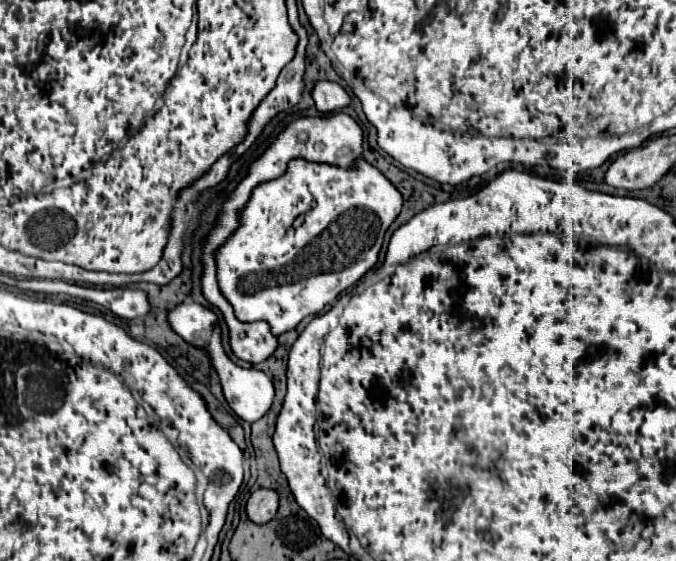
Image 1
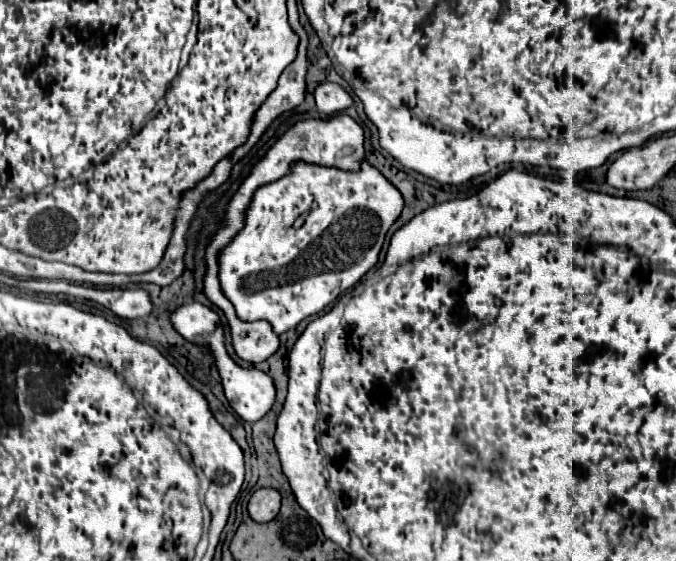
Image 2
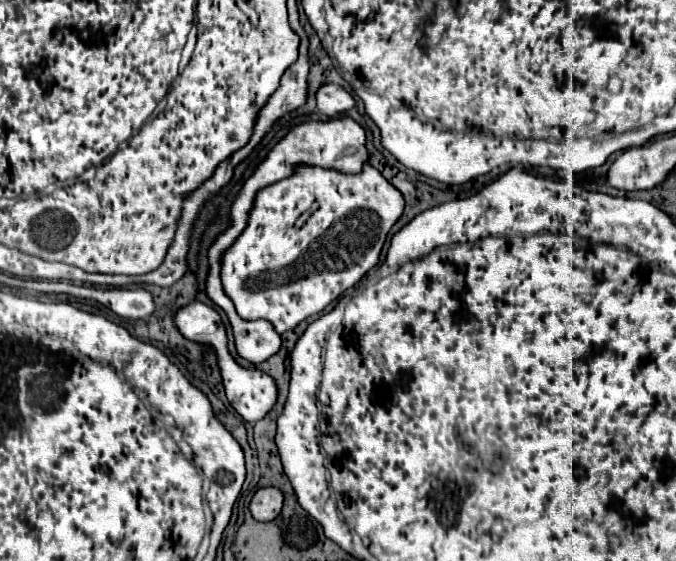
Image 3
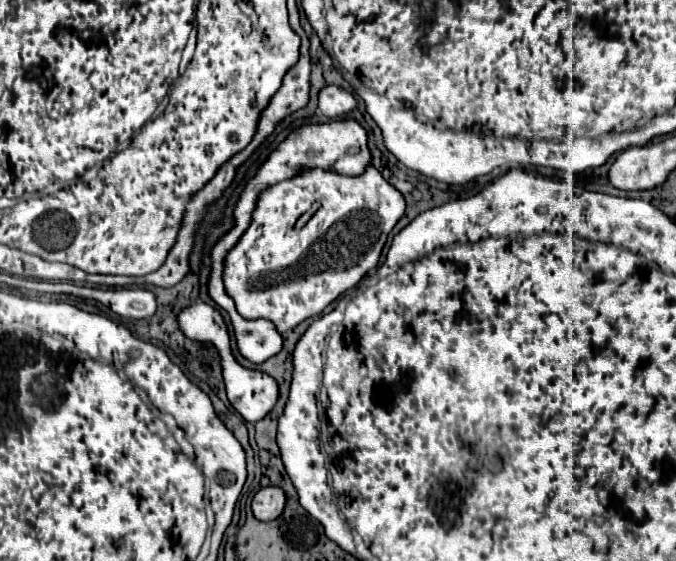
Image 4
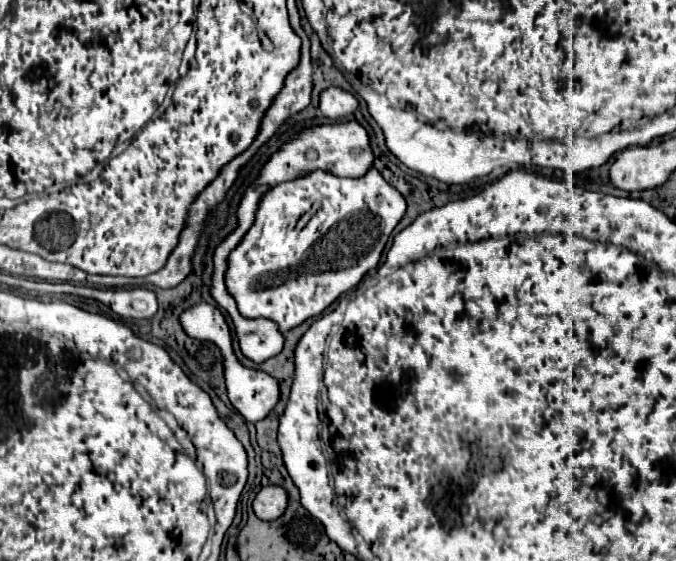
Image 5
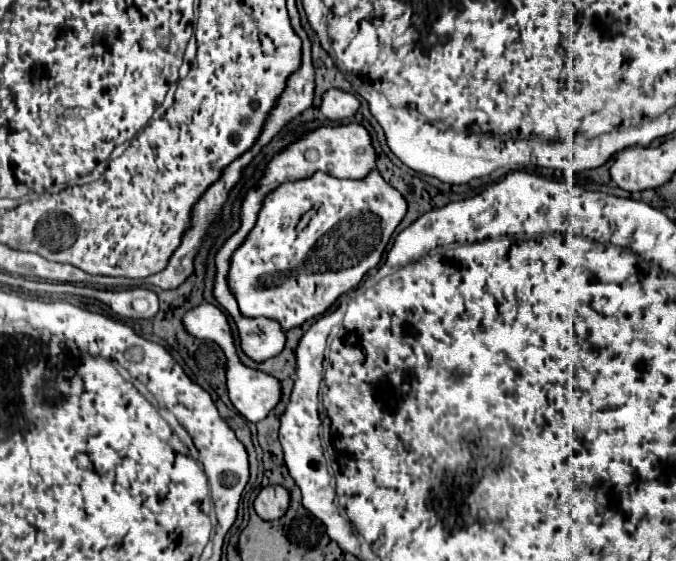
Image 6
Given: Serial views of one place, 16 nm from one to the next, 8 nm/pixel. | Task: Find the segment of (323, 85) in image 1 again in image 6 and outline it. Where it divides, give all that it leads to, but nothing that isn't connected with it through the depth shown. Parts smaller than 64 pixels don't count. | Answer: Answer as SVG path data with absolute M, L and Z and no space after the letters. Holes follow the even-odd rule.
M328 90L322 98L320 112L332 120L332 122L342 122L352 118L360 110L360 100L354 94L342 92L342 90Z

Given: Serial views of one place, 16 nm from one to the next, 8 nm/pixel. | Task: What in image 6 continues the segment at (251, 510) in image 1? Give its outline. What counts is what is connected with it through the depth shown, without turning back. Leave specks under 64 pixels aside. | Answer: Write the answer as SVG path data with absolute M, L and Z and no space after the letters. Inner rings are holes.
M280 484L266 486L254 500L254 508L262 520L278 520L290 508L290 492Z

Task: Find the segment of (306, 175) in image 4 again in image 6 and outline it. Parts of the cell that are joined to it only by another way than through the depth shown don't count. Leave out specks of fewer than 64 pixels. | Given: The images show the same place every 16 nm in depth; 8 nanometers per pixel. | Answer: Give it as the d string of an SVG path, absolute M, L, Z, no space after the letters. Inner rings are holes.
M318 172L308 180L282 184L272 196L268 196L268 200L264 200L256 228L248 236L246 244L242 244L242 248L232 256L228 282L236 294L240 312L250 318L276 318L284 330L322 316L342 294L356 288L364 274L380 262L386 244L404 220L406 210L408 206L402 194L394 190L378 172L372 172L368 180L336 180ZM306 214L310 214L308 228L300 228L300 220Z

